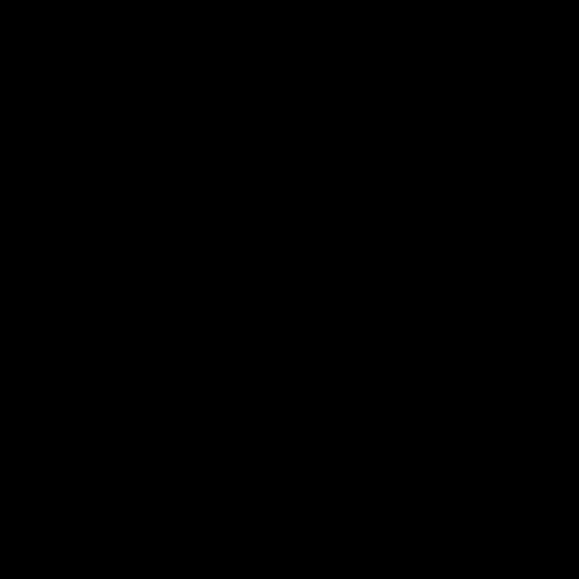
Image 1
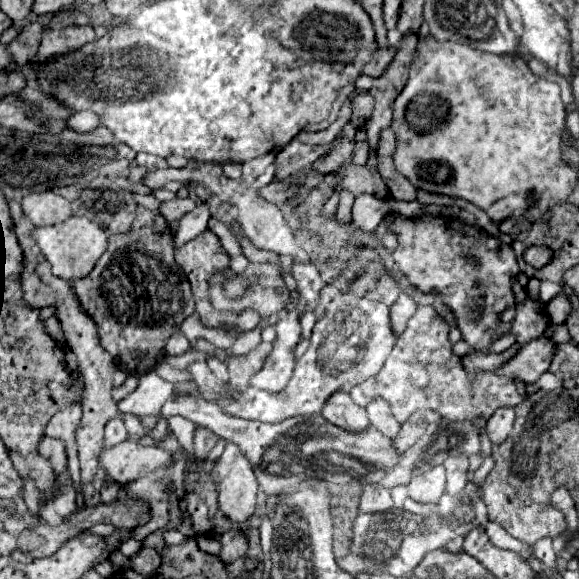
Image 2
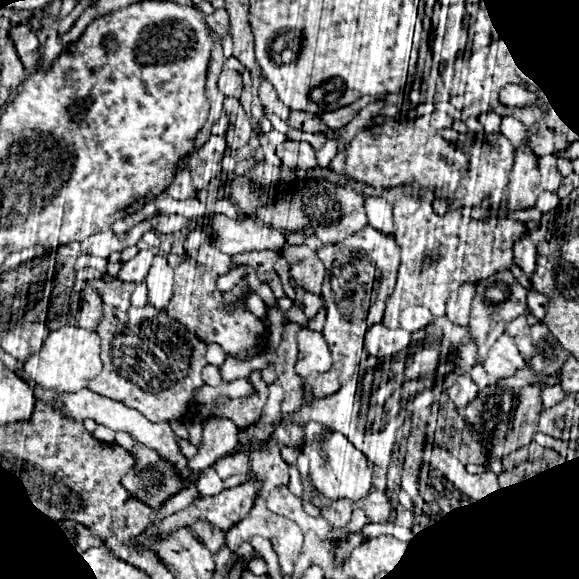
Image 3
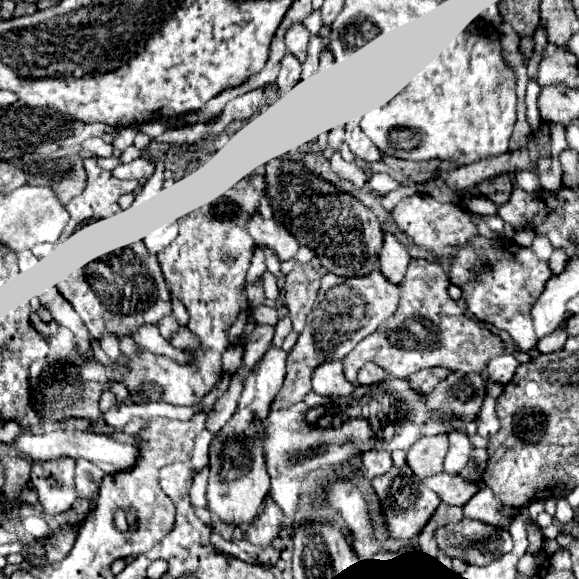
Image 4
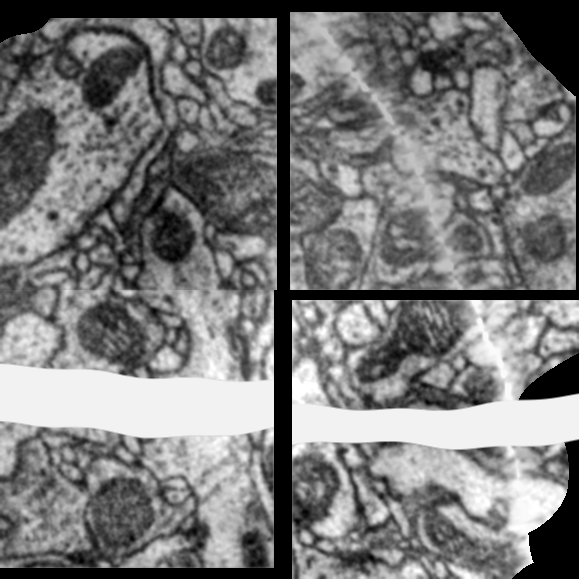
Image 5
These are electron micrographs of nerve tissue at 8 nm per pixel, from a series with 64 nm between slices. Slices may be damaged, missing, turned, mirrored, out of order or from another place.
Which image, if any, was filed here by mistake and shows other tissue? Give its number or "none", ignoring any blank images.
none

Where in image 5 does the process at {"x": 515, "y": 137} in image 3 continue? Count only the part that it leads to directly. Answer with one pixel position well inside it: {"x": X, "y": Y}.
{"x": 462, "y": 79}

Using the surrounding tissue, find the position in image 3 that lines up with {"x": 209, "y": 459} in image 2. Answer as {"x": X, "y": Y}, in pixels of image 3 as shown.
{"x": 306, "y": 457}

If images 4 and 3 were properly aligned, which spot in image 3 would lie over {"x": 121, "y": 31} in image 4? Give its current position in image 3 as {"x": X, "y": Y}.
{"x": 52, "y": 152}

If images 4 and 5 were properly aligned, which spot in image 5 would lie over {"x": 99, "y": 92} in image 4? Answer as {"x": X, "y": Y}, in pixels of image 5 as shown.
{"x": 27, "y": 227}

